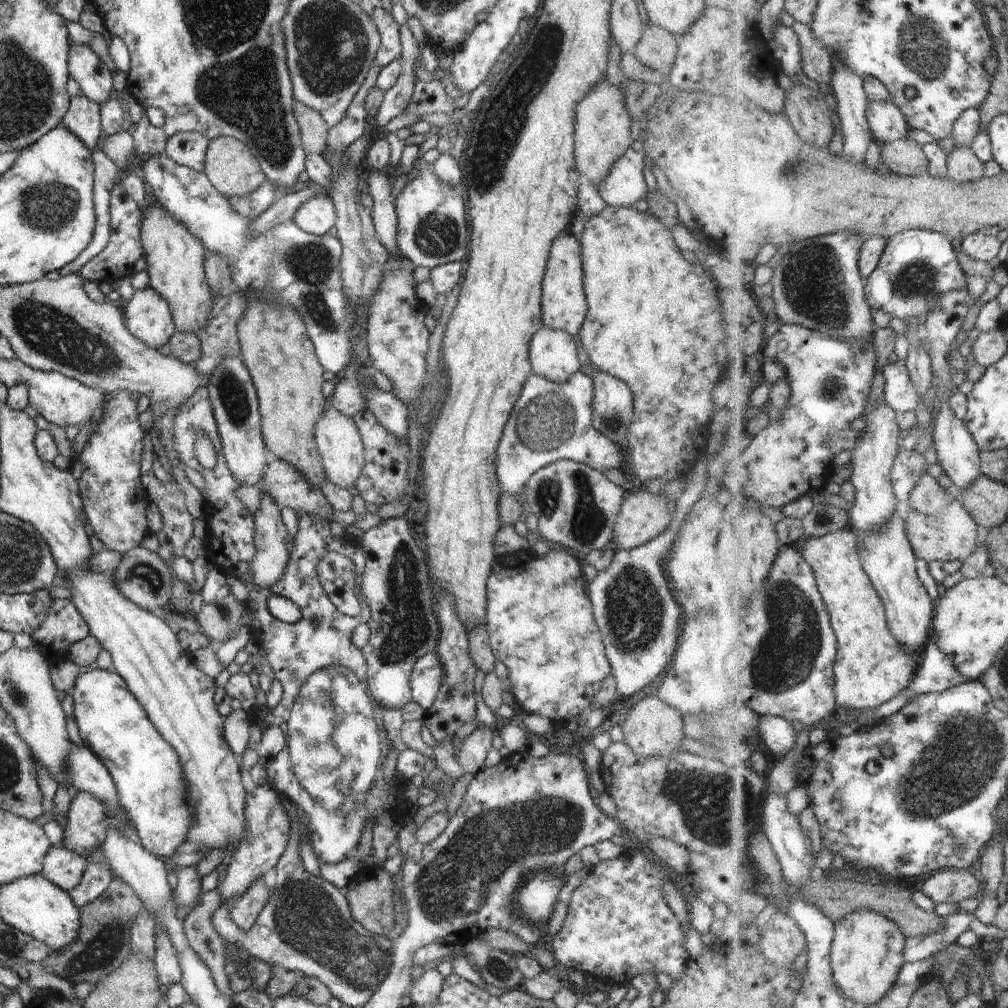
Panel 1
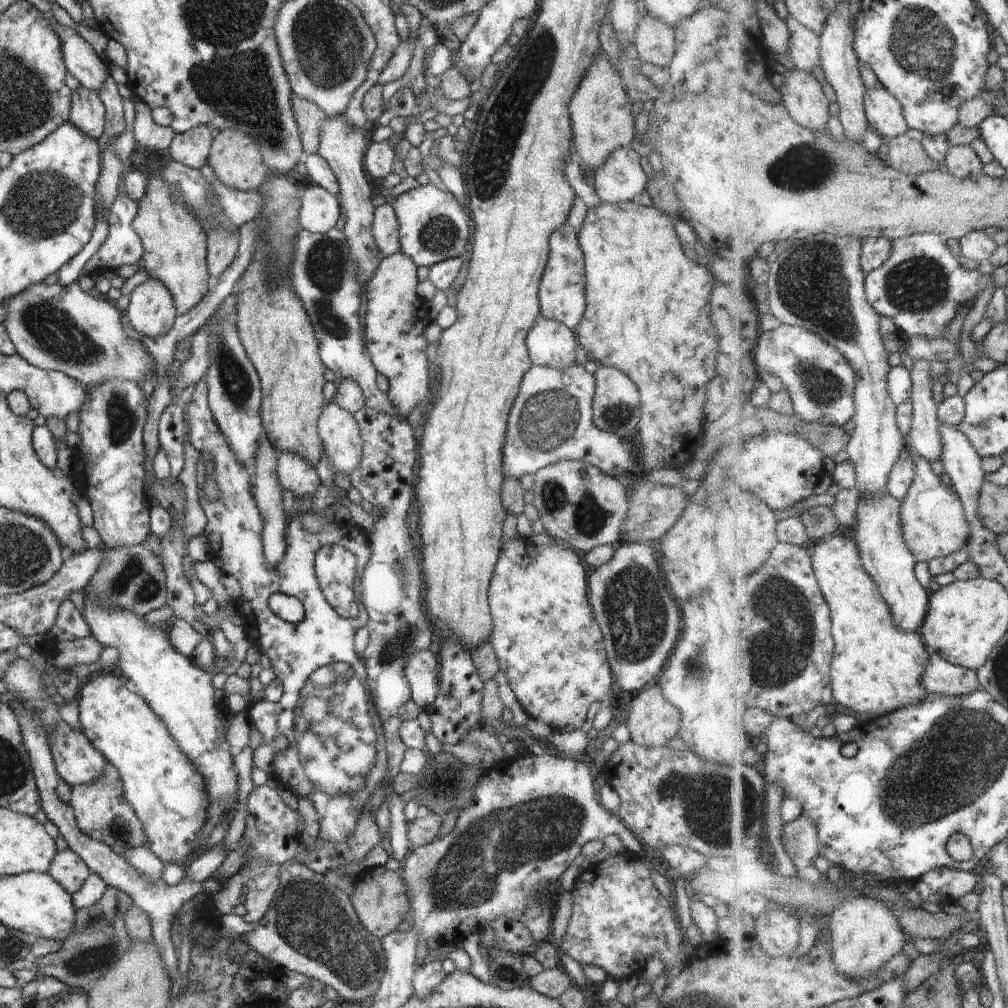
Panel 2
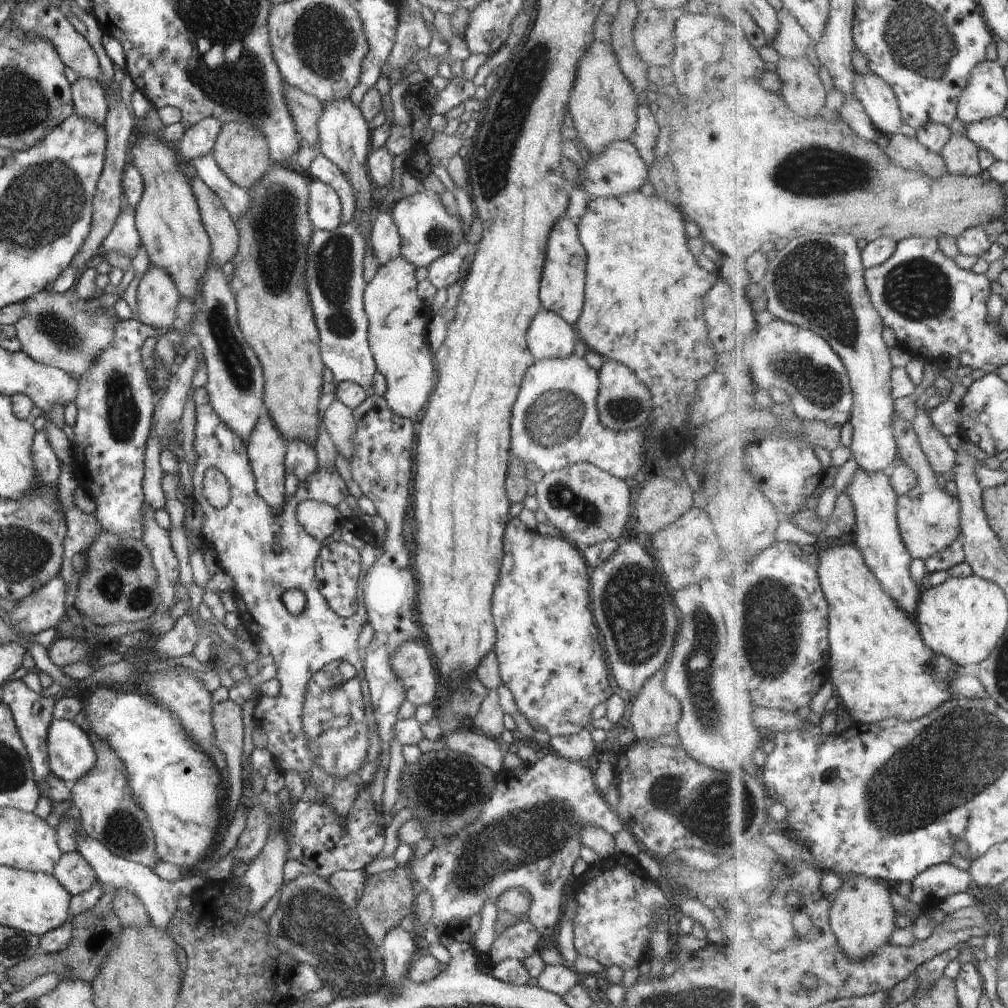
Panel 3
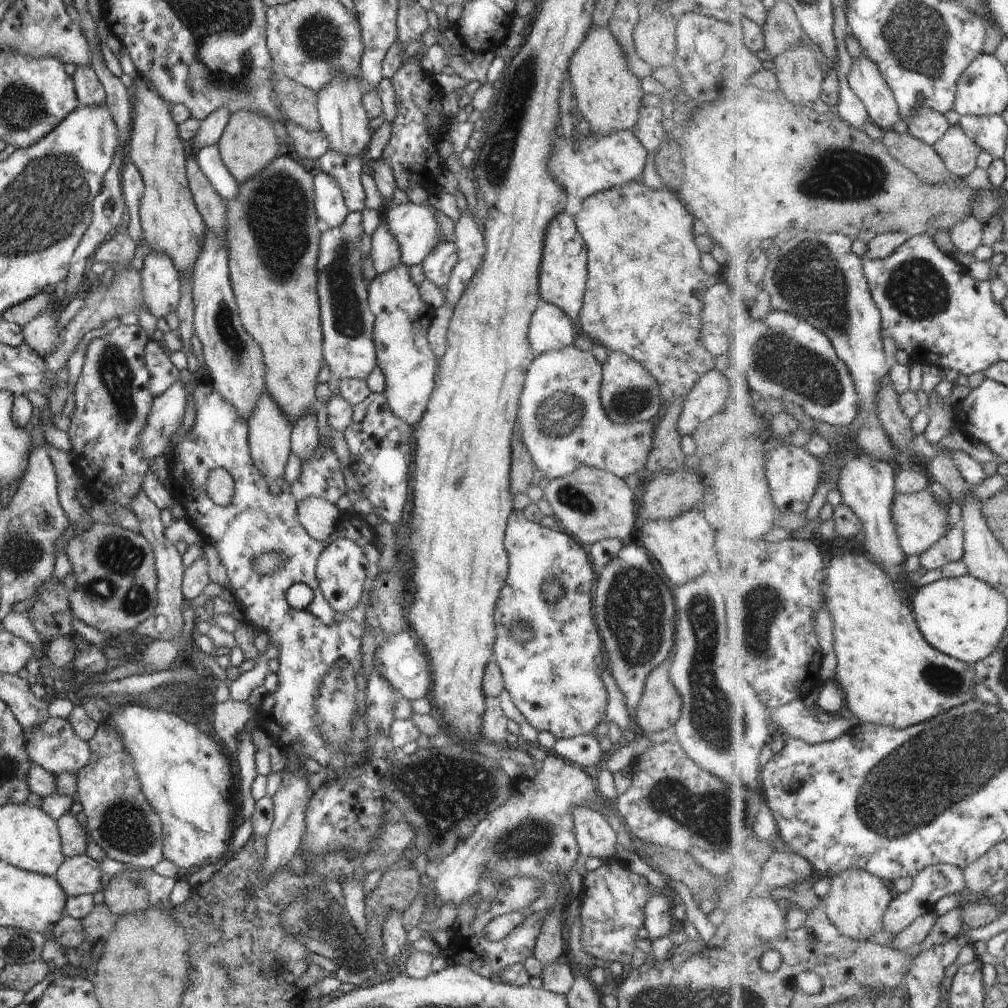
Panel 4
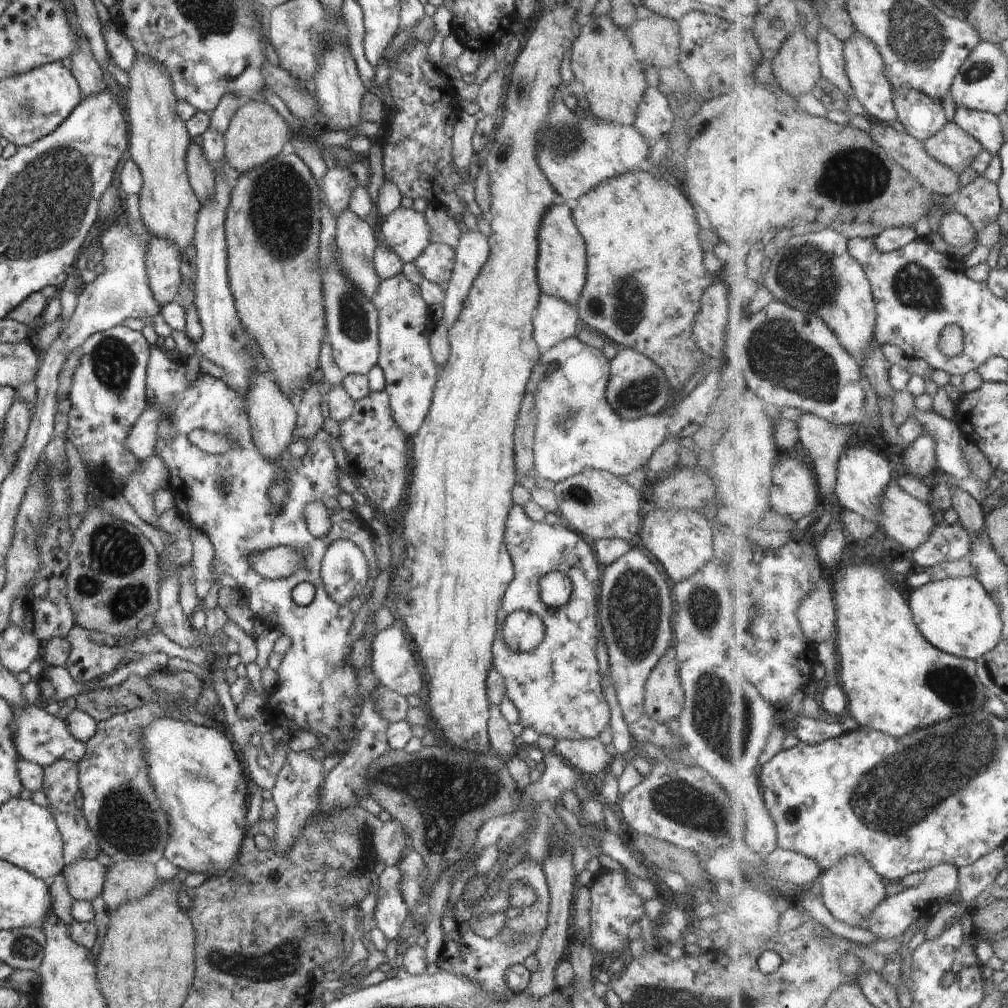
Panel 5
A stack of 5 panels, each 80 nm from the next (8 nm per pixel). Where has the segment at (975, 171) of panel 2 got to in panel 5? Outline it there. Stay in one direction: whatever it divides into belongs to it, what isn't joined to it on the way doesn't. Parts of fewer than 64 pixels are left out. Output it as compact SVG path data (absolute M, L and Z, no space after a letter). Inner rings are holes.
M955 120L950 121L937 135L925 140L924 146L928 153L958 174L973 166L986 149L981 140L966 132Z

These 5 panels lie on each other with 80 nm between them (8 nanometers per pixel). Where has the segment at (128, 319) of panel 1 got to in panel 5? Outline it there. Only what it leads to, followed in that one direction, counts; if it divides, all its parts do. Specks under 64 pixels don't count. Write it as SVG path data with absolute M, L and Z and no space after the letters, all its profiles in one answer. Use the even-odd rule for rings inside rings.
M151 235L145 256L146 270L150 290L160 308L169 302L178 301L181 287L181 252L167 238Z

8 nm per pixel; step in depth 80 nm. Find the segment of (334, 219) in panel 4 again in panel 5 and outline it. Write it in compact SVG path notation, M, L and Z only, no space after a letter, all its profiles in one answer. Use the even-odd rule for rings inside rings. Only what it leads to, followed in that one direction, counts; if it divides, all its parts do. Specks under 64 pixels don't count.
M340 167L329 169L321 180L319 187L324 195L325 203L336 218L343 210L349 208L349 200L353 190L359 186L361 179L355 173L355 169L349 171Z

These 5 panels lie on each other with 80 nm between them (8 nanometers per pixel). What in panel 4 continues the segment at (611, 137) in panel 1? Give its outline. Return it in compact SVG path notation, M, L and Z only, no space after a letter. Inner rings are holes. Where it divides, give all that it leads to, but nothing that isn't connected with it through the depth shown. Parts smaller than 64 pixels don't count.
M608 26L593 27L587 30L584 40L578 45L574 54L570 57L567 72L570 75L573 96L575 98L575 112L577 119L586 118L590 123L592 133L610 134L612 131L629 131L637 125L639 119L639 108L642 97L641 80L630 70L627 56L624 54L618 39L610 32Z

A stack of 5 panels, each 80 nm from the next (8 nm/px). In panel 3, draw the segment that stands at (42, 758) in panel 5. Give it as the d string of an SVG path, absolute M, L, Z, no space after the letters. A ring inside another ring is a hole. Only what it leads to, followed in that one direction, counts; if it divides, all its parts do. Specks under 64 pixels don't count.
M54 718L50 723L46 750L52 774L69 785L88 772L96 760L89 734L68 718Z

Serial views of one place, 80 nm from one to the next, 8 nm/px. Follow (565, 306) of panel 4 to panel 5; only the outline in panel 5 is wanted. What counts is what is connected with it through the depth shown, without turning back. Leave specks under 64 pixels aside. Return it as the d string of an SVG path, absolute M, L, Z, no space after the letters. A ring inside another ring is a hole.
M564 203L546 209L538 227L537 239L536 272L542 294L557 296L575 307L586 282L587 256L584 239L576 228L572 211L568 205Z

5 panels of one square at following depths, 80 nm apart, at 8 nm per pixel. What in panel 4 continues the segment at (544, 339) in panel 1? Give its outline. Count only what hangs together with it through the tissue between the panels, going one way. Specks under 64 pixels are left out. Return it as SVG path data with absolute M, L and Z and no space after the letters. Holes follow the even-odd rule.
M540 299L529 322L527 335L538 354L574 345L579 330L577 323L558 305Z

